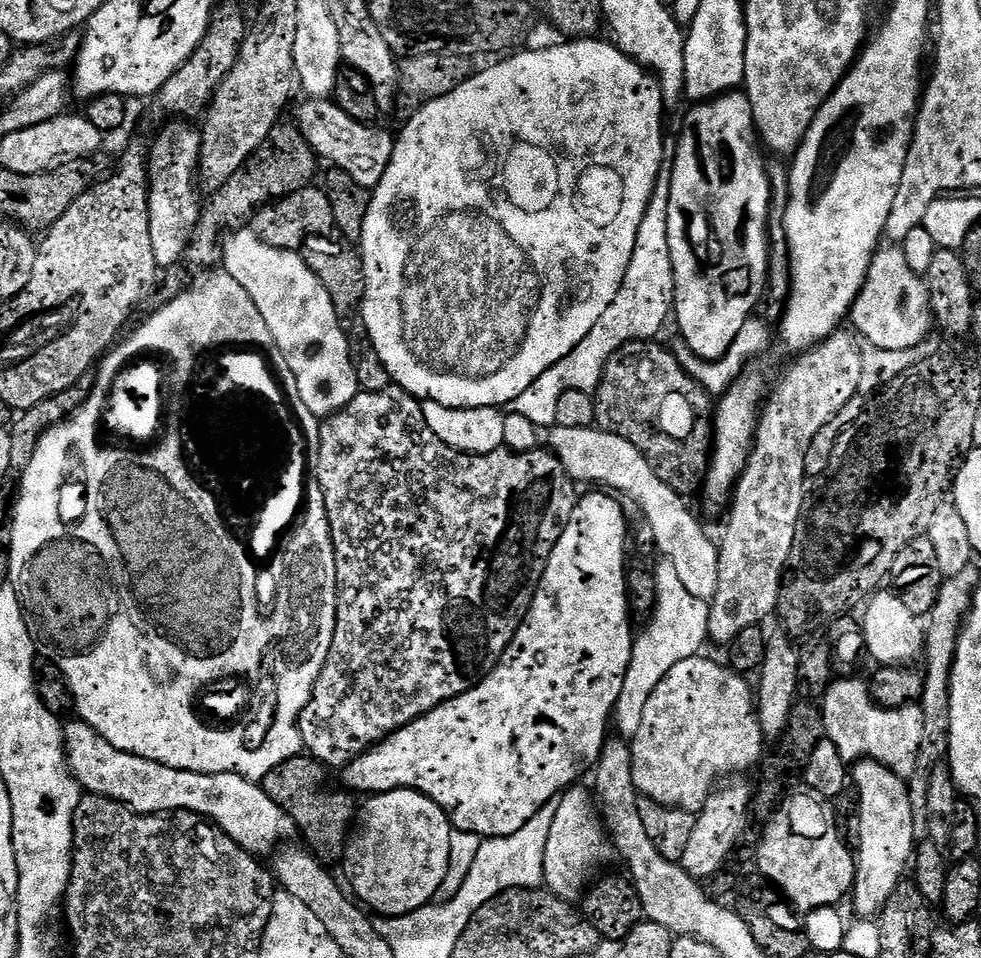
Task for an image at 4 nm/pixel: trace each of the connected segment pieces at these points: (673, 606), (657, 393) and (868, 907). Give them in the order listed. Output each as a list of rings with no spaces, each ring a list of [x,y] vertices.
[[[663,559],[660,561],[661,563],[657,566],[655,565],[653,576],[655,578],[655,586],[658,590],[658,602],[656,603],[656,610],[655,613],[652,616],[652,620],[650,624],[645,625],[645,628],[641,631],[643,632],[641,635],[640,633],[635,637],[635,640],[633,641],[632,646],[632,657],[630,658],[630,666],[626,670],[626,678],[622,682],[622,694],[618,698],[618,702],[616,703],[616,711],[614,713],[614,724],[616,727],[616,724],[618,727],[620,727],[619,735],[624,738],[631,738],[633,736],[636,736],[638,734],[638,726],[642,726],[642,714],[646,710],[646,702],[649,698],[652,697],[654,694],[654,690],[658,690],[658,686],[660,683],[663,682],[665,678],[670,674],[670,670],[674,670],[674,666],[678,666],[678,662],[682,662],[686,658],[694,657],[699,655],[703,648],[702,646],[705,644],[707,645],[708,639],[708,632],[709,632],[709,610],[711,608],[711,605],[704,599],[696,598],[694,597],[694,594],[690,593],[690,590],[687,590],[686,586],[683,585],[682,578],[678,577],[678,570],[675,569],[674,564],[668,560]]]
[[[635,340],[610,358],[599,388],[594,393],[596,421],[599,427],[615,436],[626,438],[650,462],[654,474],[678,495],[691,498],[704,486],[714,447],[714,400],[706,389],[680,365],[675,351],[666,349],[660,342]]]
[[[862,759],[851,769],[851,779],[854,788],[860,791],[860,847],[856,860],[856,883],[854,885],[854,897],[856,896],[856,912],[860,918],[879,917],[880,911],[886,906],[890,894],[905,879],[904,871],[909,871],[910,861],[914,856],[914,849],[918,841],[914,836],[914,814],[911,808],[911,794],[905,777],[891,772],[886,766],[882,766],[877,760]]]

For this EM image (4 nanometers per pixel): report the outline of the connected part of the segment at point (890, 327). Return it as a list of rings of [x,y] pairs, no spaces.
[[[900,246],[881,247],[872,259],[872,266],[868,271],[868,278],[850,313],[850,324],[853,329],[871,347],[882,347],[883,349],[905,349],[906,347],[918,347],[923,345],[928,335],[934,332],[934,315],[932,313],[932,296],[928,293],[928,285],[925,277],[915,272],[904,259],[904,249]]]

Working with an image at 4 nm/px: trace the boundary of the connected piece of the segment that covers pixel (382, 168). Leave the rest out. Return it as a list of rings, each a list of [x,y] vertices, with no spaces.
[[[327,100],[303,101],[305,104],[300,108],[300,120],[298,127],[300,132],[310,142],[317,157],[321,161],[329,160],[329,165],[346,170],[362,187],[375,190],[378,182],[382,182],[382,176],[386,174],[386,166],[390,166],[392,157],[393,133],[383,132],[380,126],[360,124],[350,114],[346,114],[340,105]]]

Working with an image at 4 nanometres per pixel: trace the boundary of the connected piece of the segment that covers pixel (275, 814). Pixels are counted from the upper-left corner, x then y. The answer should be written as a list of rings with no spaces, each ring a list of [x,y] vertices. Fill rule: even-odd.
[[[73,719],[73,724],[65,723],[64,755],[68,757],[68,768],[77,784],[85,793],[94,796],[109,796],[117,800],[125,808],[145,814],[188,814],[204,816],[205,821],[220,828],[235,844],[241,844],[244,849],[253,854],[271,853],[279,840],[288,840],[297,835],[292,819],[287,816],[274,801],[265,794],[263,787],[255,780],[248,780],[233,772],[222,774],[192,773],[186,770],[171,769],[170,766],[159,764],[146,758],[138,758],[129,752],[118,750],[118,746],[110,746],[98,730],[94,730],[86,721]]]

